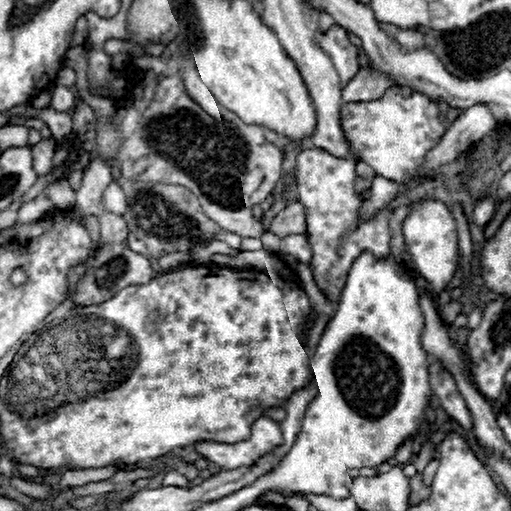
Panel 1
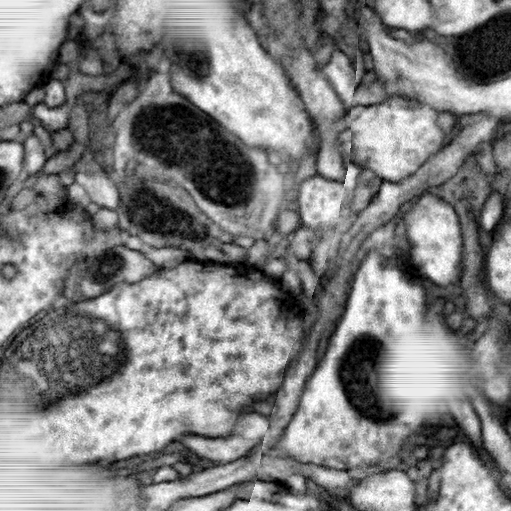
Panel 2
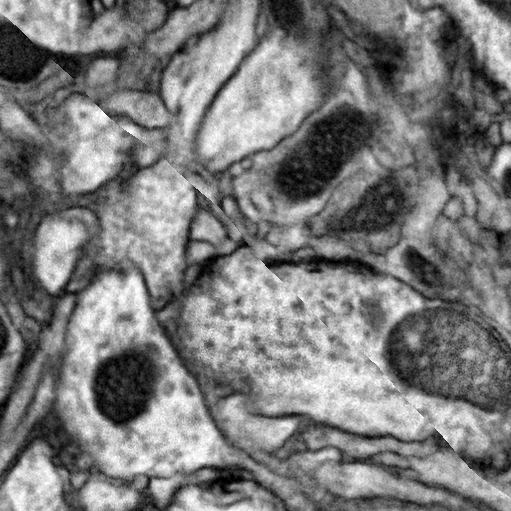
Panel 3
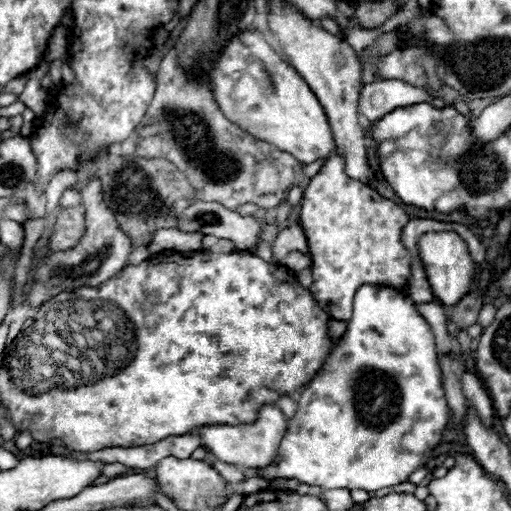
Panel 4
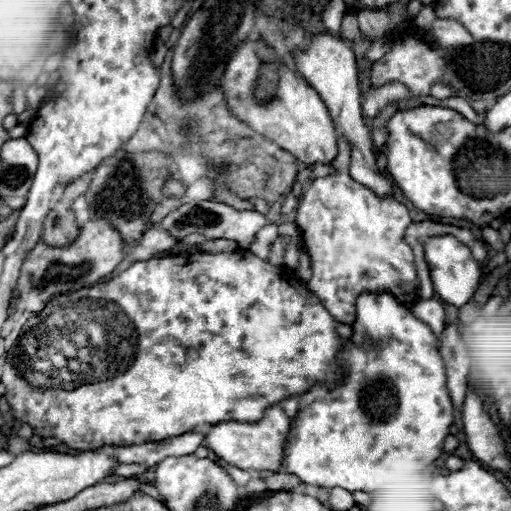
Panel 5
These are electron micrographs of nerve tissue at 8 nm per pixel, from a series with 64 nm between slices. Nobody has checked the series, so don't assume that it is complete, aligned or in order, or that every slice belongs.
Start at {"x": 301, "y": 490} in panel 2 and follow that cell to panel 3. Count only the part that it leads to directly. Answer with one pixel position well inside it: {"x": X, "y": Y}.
{"x": 206, "y": 476}

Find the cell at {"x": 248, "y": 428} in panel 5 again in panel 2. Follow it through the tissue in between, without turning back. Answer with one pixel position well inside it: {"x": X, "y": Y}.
{"x": 251, "y": 429}

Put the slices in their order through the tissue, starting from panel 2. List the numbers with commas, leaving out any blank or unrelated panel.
2, 1, 3, 4, 5

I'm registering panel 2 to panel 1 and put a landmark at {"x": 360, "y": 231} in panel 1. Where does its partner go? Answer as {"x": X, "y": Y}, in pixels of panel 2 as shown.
{"x": 367, "y": 235}

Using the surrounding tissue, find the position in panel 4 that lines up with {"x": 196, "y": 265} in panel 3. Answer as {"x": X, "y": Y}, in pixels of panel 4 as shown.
{"x": 302, "y": 275}

